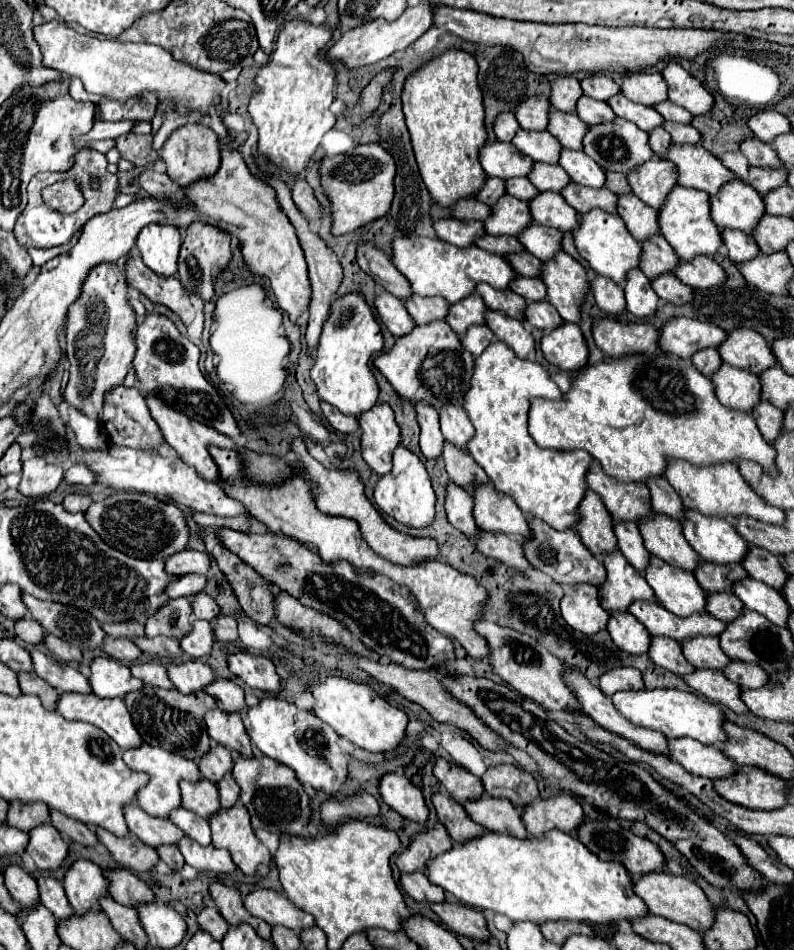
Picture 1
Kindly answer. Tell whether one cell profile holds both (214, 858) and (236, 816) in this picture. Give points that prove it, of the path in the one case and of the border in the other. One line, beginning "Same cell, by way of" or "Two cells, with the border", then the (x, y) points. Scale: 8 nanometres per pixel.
Two cells, with the border (212, 844), (217, 849), (226, 849), (231, 854), (231, 857), (233, 858), (235, 865), (237, 865), (238, 867), (238, 871)

